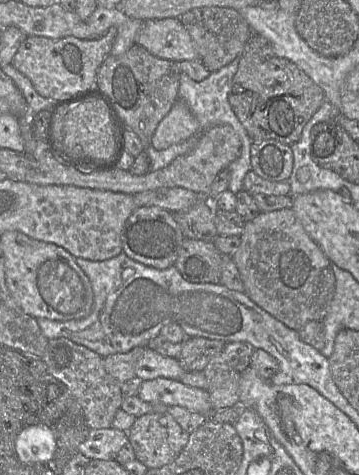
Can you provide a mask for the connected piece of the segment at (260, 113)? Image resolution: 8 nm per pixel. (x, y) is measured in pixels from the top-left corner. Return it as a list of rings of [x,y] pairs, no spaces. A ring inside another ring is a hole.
[[[251,35],[240,56],[238,69],[233,77],[231,90],[228,94],[228,101],[253,141],[274,139],[287,145],[296,143],[301,138],[304,126],[320,108],[324,100],[323,90],[293,62],[277,56],[268,59],[261,57],[259,36]]]

